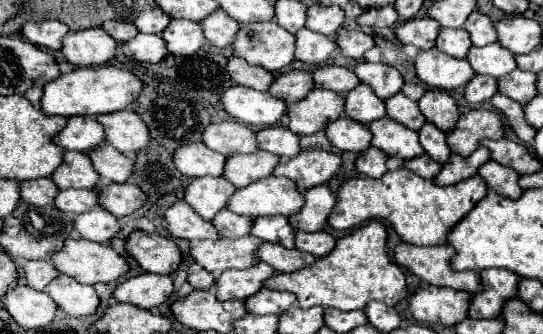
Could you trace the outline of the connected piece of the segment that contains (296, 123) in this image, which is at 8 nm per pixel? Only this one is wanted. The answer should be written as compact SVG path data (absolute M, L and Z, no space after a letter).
M316 88L288 108L288 128L300 136L316 134L344 116L344 98L338 92Z

